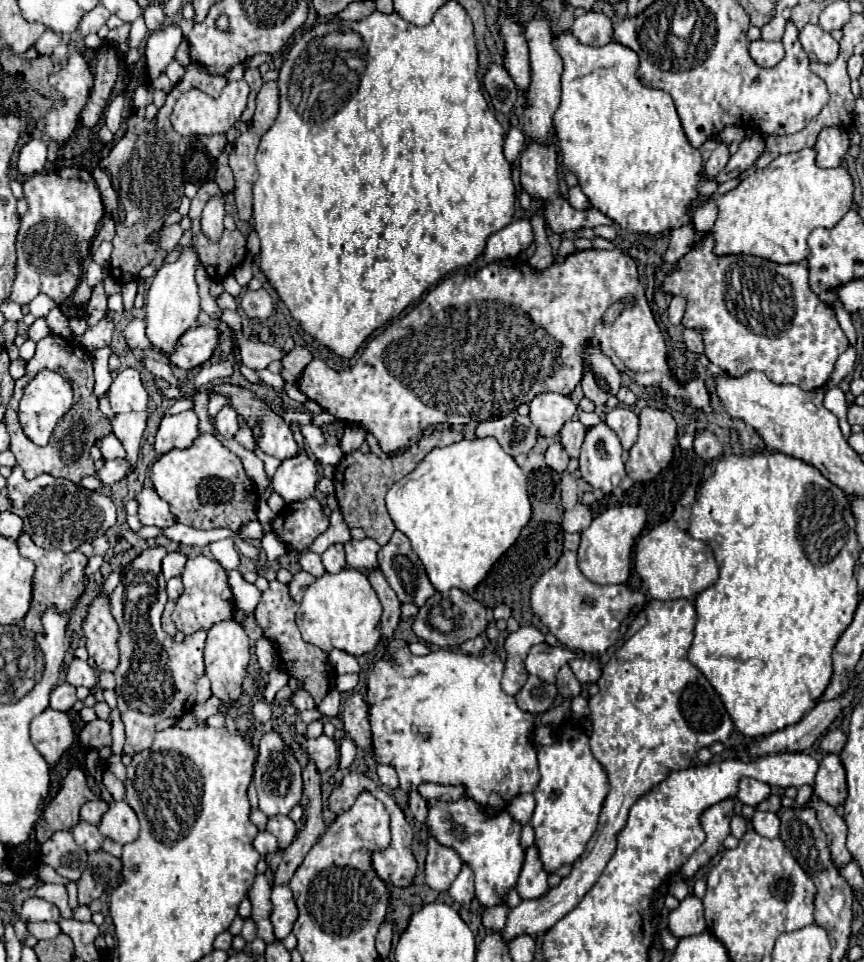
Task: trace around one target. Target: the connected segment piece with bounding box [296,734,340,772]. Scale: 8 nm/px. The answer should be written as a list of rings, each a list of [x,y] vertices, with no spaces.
[[[322,734],[320,738],[312,740],[312,738],[304,738],[304,736],[296,736],[298,744],[306,750],[308,756],[312,756],[312,760],[316,762],[318,770],[324,772],[328,770],[334,762],[338,762],[338,746],[332,738],[328,738],[326,734]]]

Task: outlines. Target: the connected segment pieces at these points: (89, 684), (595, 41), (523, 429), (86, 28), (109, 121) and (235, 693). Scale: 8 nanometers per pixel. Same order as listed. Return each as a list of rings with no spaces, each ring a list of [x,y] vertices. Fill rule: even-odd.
[[[74,658],[68,666],[68,678],[66,678],[72,686],[86,686],[86,688],[94,688],[96,684],[96,670],[88,666],[88,662]]]
[[[586,12],[584,16],[578,16],[572,24],[572,34],[582,42],[590,46],[604,46],[612,42],[614,28],[612,20],[602,12]]]
[[[512,410],[502,418],[480,422],[476,426],[476,436],[494,436],[506,454],[518,456],[528,454],[534,448],[538,432],[528,416],[520,416],[516,410]]]
[[[98,4],[92,12],[86,12],[86,14],[84,14],[84,18],[82,18],[80,24],[78,24],[78,32],[80,32],[82,36],[86,36],[86,34],[90,34],[90,32],[98,32],[98,30],[106,24],[108,18],[110,18],[110,12],[108,12],[102,4]]]
[[[120,94],[115,97],[105,112],[105,125],[111,132],[117,132],[122,124],[122,110],[124,106],[124,94]]]
[[[224,620],[214,624],[208,630],[206,646],[204,646],[204,662],[206,662],[206,676],[212,682],[212,694],[222,702],[230,702],[242,696],[242,682],[248,674],[250,664],[250,642],[244,628],[234,620]]]

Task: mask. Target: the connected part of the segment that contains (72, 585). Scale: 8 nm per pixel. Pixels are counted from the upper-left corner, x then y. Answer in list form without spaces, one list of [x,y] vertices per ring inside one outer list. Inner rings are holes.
[[[22,532],[16,542],[20,548],[20,554],[30,558],[36,564],[36,572],[32,576],[32,602],[30,602],[30,610],[24,618],[24,628],[28,628],[32,632],[42,632],[40,616],[42,616],[44,608],[60,606],[60,610],[68,614],[74,608],[76,600],[82,596],[82,592],[84,592],[84,566],[86,566],[88,558],[80,550],[74,550],[68,554],[60,552],[60,550],[48,552],[44,548],[36,546],[26,532]]]

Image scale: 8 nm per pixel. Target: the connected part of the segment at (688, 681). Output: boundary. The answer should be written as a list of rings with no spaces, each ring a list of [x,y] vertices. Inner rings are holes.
[[[686,598],[670,602],[650,600],[644,612],[648,616],[646,626],[610,656],[598,680],[600,692],[588,702],[594,726],[590,748],[610,778],[610,792],[604,800],[598,828],[582,856],[572,864],[572,872],[556,888],[550,888],[540,900],[522,900],[508,914],[502,932],[504,940],[520,934],[542,934],[560,916],[568,914],[584,898],[584,892],[596,884],[596,876],[604,872],[604,864],[608,864],[616,848],[616,834],[624,828],[630,806],[662,782],[668,770],[688,768],[698,750],[710,748],[714,742],[726,742],[734,730],[734,722],[718,692],[686,656],[694,638],[694,604]]]

